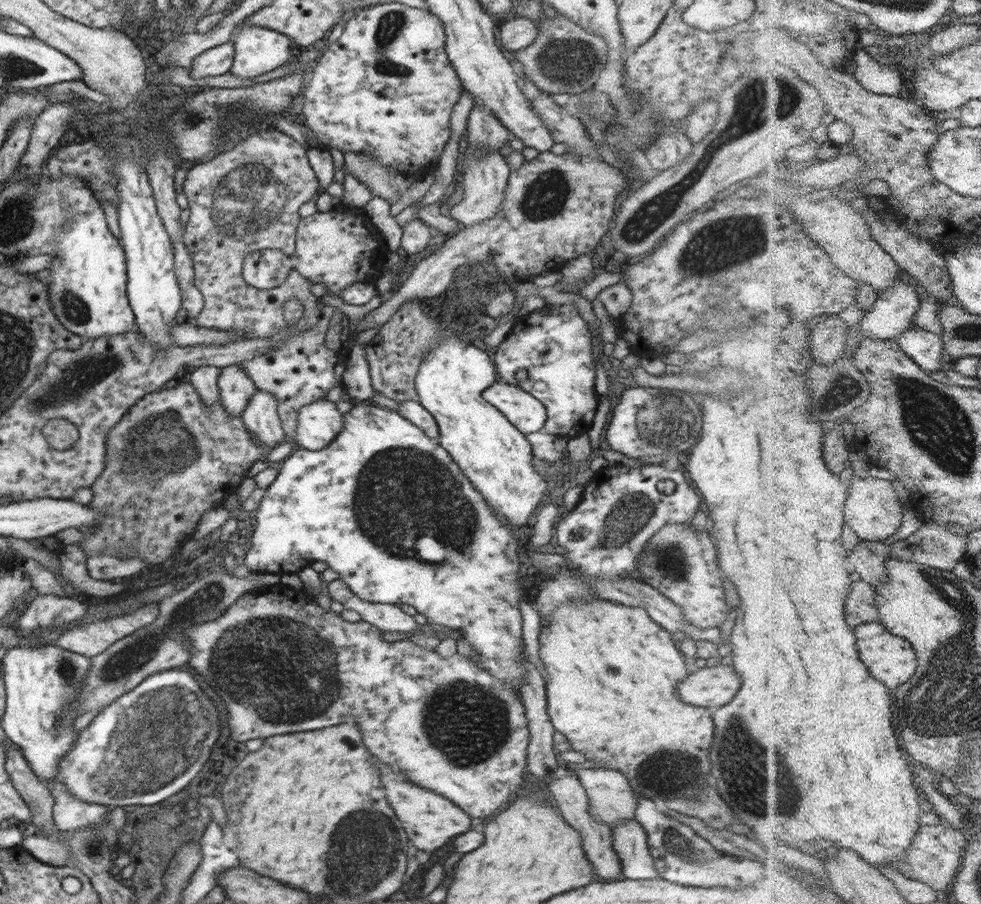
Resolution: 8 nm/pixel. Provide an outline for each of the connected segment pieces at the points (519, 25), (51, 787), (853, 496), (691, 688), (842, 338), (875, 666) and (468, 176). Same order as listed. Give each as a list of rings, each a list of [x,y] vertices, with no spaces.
[[[519,15],[500,27],[500,42],[510,52],[526,49],[526,46],[535,41],[537,35],[536,22]]]
[[[50,781],[47,787],[54,801],[53,821],[61,831],[101,823],[112,808],[74,798],[60,781]]]
[[[862,452],[851,454],[851,463],[855,471],[850,485],[849,502],[845,506],[845,520],[862,540],[883,541],[898,534],[898,530],[902,528],[906,504],[900,500],[892,481],[870,474],[871,468],[866,456],[868,458],[868,454]]]
[[[720,664],[693,668],[686,680],[675,684],[675,692],[686,704],[715,709],[728,704],[740,685],[735,668]]]
[[[838,313],[832,314],[830,320],[822,321],[822,324],[818,324],[812,334],[811,347],[814,348],[814,344],[816,344],[816,352],[813,352],[813,356],[816,356],[824,365],[838,362],[848,350],[851,329],[838,316]]]
[[[882,619],[876,622],[861,624],[857,629],[858,648],[861,650],[862,658],[869,666],[873,676],[885,682],[891,689],[898,689],[903,684],[913,680],[918,670],[918,656],[914,646],[903,636],[896,636],[886,628]]]
[[[499,150],[488,151],[480,155],[475,161],[466,165],[463,170],[461,183],[466,196],[462,198],[462,202],[458,202],[445,213],[466,227],[492,218],[497,213],[500,204],[502,204],[502,200],[504,200],[504,192],[506,192],[511,171],[505,157],[502,156]]]

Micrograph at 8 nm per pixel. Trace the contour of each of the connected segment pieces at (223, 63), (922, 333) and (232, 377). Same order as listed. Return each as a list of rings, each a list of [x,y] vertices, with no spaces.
[[[228,42],[205,52],[200,56],[196,56],[191,62],[189,69],[189,76],[194,80],[198,78],[206,78],[206,76],[218,76],[229,72],[233,65],[234,56],[234,42]]]
[[[913,324],[904,334],[899,336],[899,343],[922,368],[929,372],[943,371],[945,340],[940,334],[930,332]]]
[[[240,365],[221,368],[217,380],[220,389],[221,404],[228,416],[241,418],[250,398],[256,394],[254,381]]]

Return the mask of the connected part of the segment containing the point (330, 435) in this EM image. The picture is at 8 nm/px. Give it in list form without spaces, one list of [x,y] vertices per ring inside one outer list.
[[[318,400],[298,412],[294,444],[318,452],[324,450],[344,428],[344,416],[334,402]]]

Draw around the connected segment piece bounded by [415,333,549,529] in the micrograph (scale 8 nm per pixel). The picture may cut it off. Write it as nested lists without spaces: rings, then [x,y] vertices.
[[[456,335],[447,336],[440,341],[423,359],[415,376],[416,393],[420,405],[435,419],[439,429],[438,442],[450,454],[454,463],[483,496],[490,508],[506,517],[508,526],[528,528],[532,512],[538,508],[542,496],[549,490],[548,477],[542,475],[534,466],[532,445],[526,435],[518,431],[495,408],[490,405],[482,393],[496,382],[497,370],[488,350],[474,340],[466,342]]]

